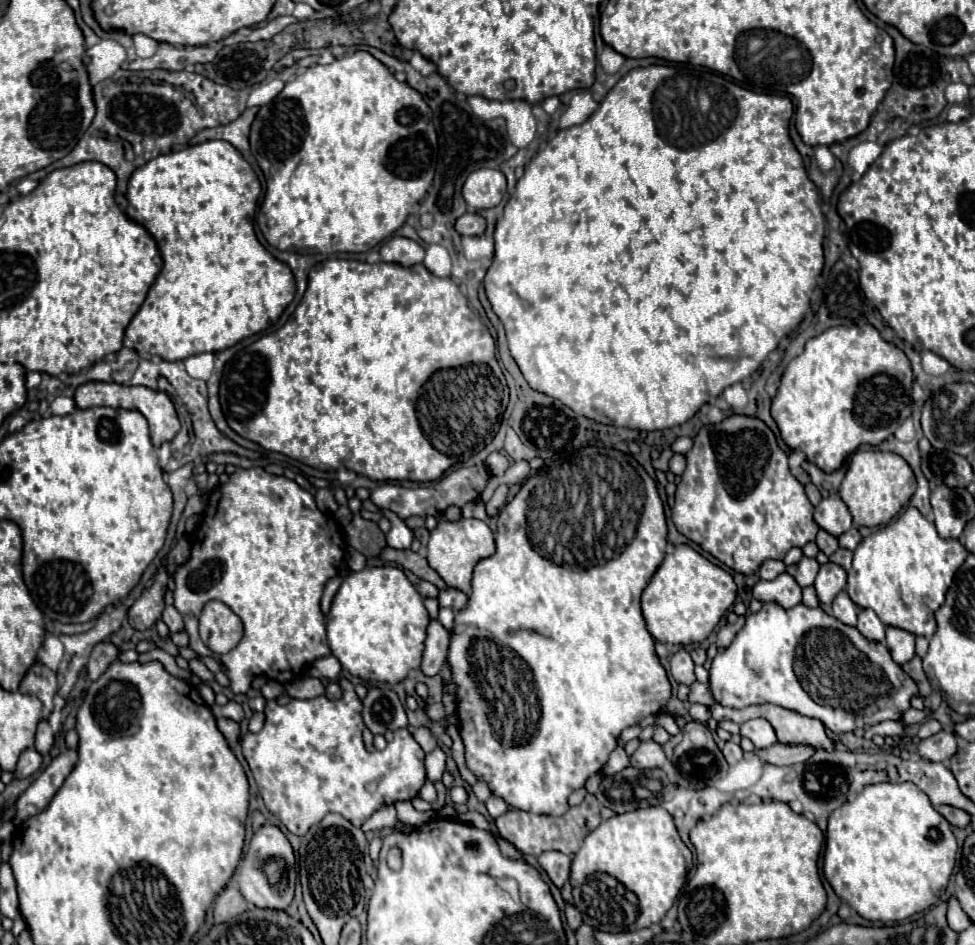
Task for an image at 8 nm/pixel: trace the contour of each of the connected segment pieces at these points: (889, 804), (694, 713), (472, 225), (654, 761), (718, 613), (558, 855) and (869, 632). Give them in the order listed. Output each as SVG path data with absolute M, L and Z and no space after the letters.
M913 782L903 784L871 784L853 800L837 808L827 826L827 844L823 856L823 874L835 894L845 900L865 920L897 922L931 908L943 890L955 864L957 842L951 824L931 806Z
M691 704L689 714L691 714L691 718L693 718L695 722L703 722L703 724L707 724L707 720L711 718L709 708L707 708L707 706L701 706L701 704Z
M467 212L463 214L457 224L455 224L455 230L461 234L461 236L481 236L485 232L485 218L475 214L475 212Z
M653 740L641 742L641 746L631 756L631 766L633 768L661 768L663 764L665 764L665 752Z
M683 544L673 554L667 554L663 564L659 566L659 570L653 574L649 586L643 590L643 596L641 596L641 610L643 610L643 618L647 622L647 630L655 640L665 642L665 644L689 646L689 644L705 640L713 632L713 628L719 624L723 612L735 602L735 596L737 596L737 584L733 582L731 574L725 572L721 566L703 558L691 546Z
M551 850L551 852L543 852L539 858L537 858L539 866L547 872L547 876L551 878L551 882L561 888L565 884L565 880L569 878L569 864L571 864L571 858L563 852L557 852L557 850Z
M861 608L859 610L859 622L857 622L857 630L869 638L869 640L877 640L883 642L885 640L885 630L887 626L877 618L877 614L869 608Z

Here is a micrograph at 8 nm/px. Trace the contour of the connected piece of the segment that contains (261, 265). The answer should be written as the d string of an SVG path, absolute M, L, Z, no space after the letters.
M211 140L211 142L203 142L203 144L195 144L195 146L187 146L179 152L169 152L169 154L161 154L157 158L153 158L151 162L147 162L145 166L137 168L131 178L129 178L129 190L127 190L127 216L133 218L135 222L143 224L149 234L155 238L161 256L163 256L163 272L157 276L155 284L151 286L145 302L141 304L139 312L133 316L131 324L125 330L125 336L133 342L133 348L141 354L141 356L159 356L163 360L185 360L189 356L201 354L201 352L219 352L225 350L233 344L237 344L243 338L249 338L253 334L259 334L263 330L267 330L271 324L275 324L281 316L281 312L285 310L285 306L293 300L295 296L295 278L291 268L285 262L279 262L271 252L267 252L261 242L255 236L253 230L253 214L255 214L255 206L257 206L257 198L261 194L261 184L257 174L253 172L253 168L249 166L247 160L243 160L243 156L225 140Z

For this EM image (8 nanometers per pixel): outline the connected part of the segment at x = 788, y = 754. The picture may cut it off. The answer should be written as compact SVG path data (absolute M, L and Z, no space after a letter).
M777 742L769 750L757 752L757 754L775 766L789 766L789 764L805 762L813 752L815 752L815 748L809 748L807 744L781 744L781 742Z

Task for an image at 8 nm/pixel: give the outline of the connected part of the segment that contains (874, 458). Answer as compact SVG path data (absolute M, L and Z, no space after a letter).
M857 450L851 460L847 474L841 482L839 496L847 504L855 526L881 526L889 524L893 516L909 502L917 488L911 466L895 452L881 450Z

